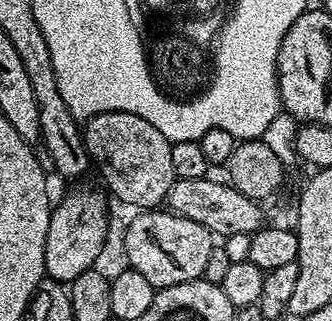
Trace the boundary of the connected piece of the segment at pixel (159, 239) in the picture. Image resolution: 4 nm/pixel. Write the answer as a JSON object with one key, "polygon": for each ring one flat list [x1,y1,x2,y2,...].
{"polygon":[[143,209,125,235,130,270,141,273,156,289,202,279,213,236,205,225,166,209]]}

